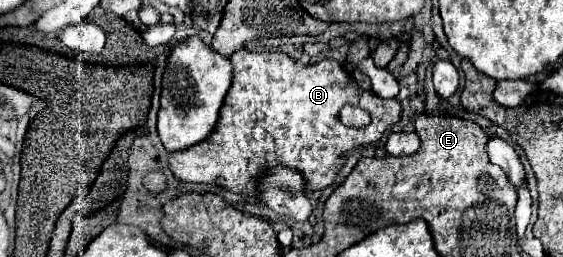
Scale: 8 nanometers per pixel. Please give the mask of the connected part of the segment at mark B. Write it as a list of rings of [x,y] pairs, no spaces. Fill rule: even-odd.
[[[247,49],[235,51],[235,55],[231,55],[229,59],[235,67],[233,85],[225,97],[225,103],[221,107],[221,115],[213,133],[201,143],[169,155],[169,169],[179,181],[215,183],[233,193],[255,195],[255,183],[253,183],[255,175],[259,175],[265,167],[287,165],[303,173],[307,181],[307,191],[323,189],[329,183],[333,183],[337,171],[345,163],[341,155],[347,149],[353,149],[365,143],[377,143],[383,137],[385,129],[401,119],[403,109],[397,99],[381,99],[373,91],[361,89],[353,79],[353,75],[347,73],[343,65],[333,59],[323,59],[313,65],[303,65],[299,61],[293,61],[285,53],[277,53],[277,51],[255,53]],[[347,103],[359,105],[361,109],[369,109],[373,123],[361,129],[343,127],[343,123],[339,121],[339,109]]]

